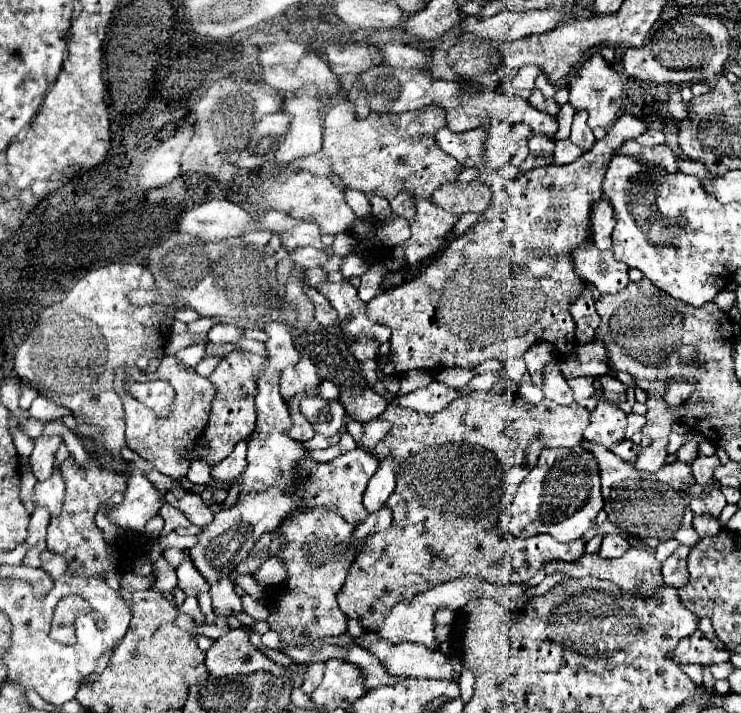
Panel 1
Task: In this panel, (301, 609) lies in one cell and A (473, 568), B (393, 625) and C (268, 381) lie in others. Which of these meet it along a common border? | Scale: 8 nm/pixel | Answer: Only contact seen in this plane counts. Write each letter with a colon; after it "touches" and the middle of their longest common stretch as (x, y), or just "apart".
A: touches (341, 587)
B: apart
C: touches (333, 510)

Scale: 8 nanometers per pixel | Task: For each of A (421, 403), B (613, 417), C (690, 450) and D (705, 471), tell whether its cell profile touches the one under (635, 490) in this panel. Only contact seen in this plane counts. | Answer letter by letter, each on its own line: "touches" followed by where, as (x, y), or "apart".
A: apart
B: touches (597, 443)
C: touches (684, 461)
D: touches (692, 474)

